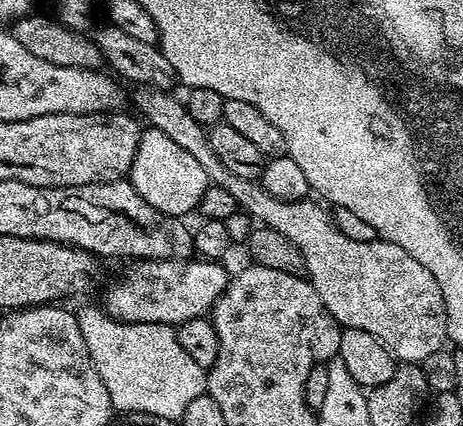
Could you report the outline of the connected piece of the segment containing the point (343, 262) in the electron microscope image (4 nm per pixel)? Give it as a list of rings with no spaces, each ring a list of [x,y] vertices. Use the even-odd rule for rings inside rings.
[[[138,86],[137,91],[132,92],[131,99],[137,102],[137,107],[141,110],[140,118],[154,131],[167,133],[175,145],[187,149],[199,165],[203,165],[203,173],[207,173],[210,184],[219,189],[227,189],[231,197],[235,197],[238,208],[253,216],[254,220],[260,221],[264,226],[275,229],[287,237],[287,241],[295,241],[305,258],[305,270],[307,278],[313,284],[313,288],[319,293],[323,305],[333,316],[337,318],[342,328],[354,327],[355,329],[367,329],[367,333],[375,333],[379,341],[389,348],[394,360],[401,363],[420,364],[422,359],[426,359],[430,353],[442,350],[447,343],[447,309],[443,305],[443,293],[439,285],[435,285],[435,277],[411,253],[403,253],[399,245],[386,243],[384,241],[351,241],[337,227],[336,222],[320,207],[320,202],[313,203],[312,198],[300,199],[294,203],[284,203],[275,197],[271,197],[261,188],[260,182],[256,179],[239,177],[236,173],[231,173],[219,157],[215,157],[215,152],[211,150],[211,141],[206,128],[201,127],[193,120],[191,113],[187,113],[184,102],[180,98],[176,99],[176,94],[160,91],[154,87]]]

